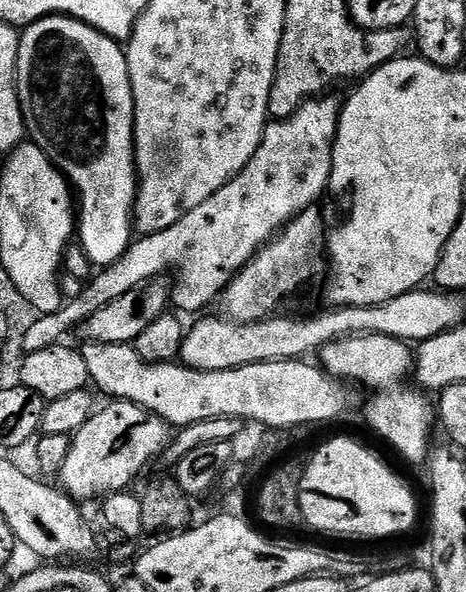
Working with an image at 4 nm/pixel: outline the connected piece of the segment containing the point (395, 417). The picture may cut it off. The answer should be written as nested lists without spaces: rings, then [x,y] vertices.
[[[355,333],[352,337],[341,337],[339,341],[325,345],[320,350],[321,357],[321,368],[331,377],[343,383],[355,381],[374,392],[366,405],[366,421],[404,460],[427,460],[432,449],[430,432],[436,429],[436,409],[425,392],[406,386],[406,376],[411,376],[415,358],[407,342],[388,335]]]

